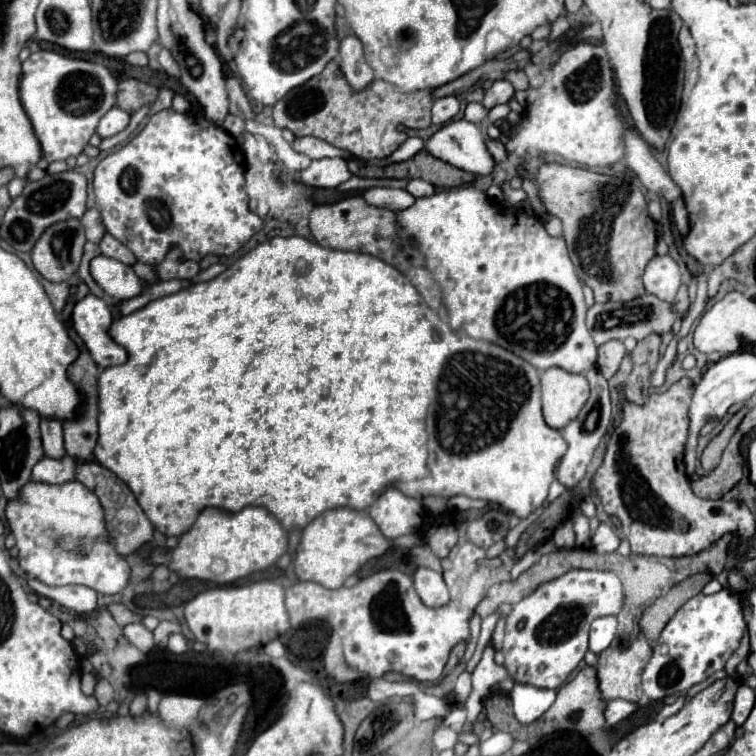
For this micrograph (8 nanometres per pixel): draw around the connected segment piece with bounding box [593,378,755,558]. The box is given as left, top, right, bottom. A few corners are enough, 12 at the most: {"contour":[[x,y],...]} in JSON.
{"contour":[[691,382],[621,424],[593,480],[633,554],[695,556],[747,542],[739,500],[691,490]]}

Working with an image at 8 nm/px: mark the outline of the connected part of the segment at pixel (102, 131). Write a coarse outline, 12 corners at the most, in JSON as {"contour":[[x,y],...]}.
{"contour":[[113,106],[101,118],[97,134],[109,138],[125,130],[129,112]]}

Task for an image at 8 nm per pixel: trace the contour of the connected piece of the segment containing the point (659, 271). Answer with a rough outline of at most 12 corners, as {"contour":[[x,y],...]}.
{"contour":[[653,256],[643,284],[649,294],[673,302],[681,286],[679,264]]}

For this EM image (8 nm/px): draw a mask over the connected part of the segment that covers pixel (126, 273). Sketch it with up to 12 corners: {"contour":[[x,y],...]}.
{"contour":[[91,260],[91,276],[115,300],[143,292],[131,266]]}

